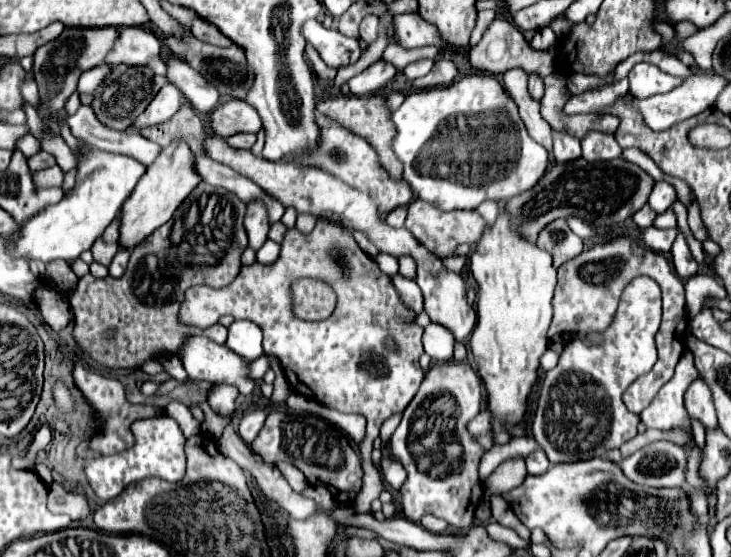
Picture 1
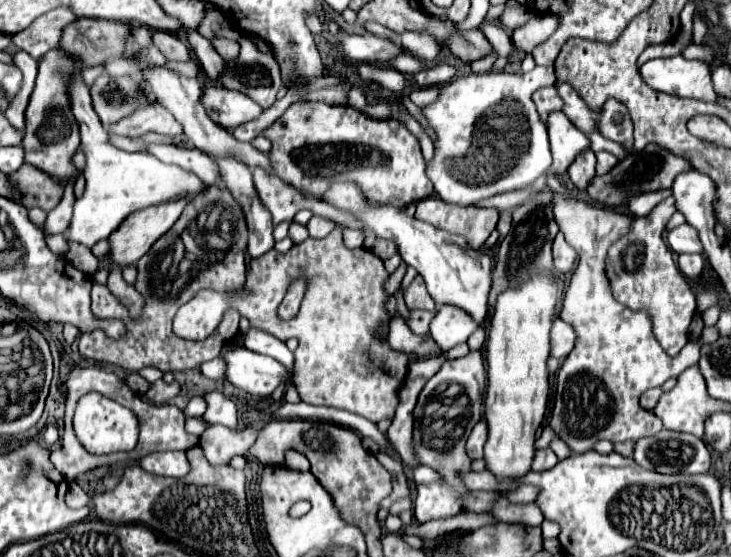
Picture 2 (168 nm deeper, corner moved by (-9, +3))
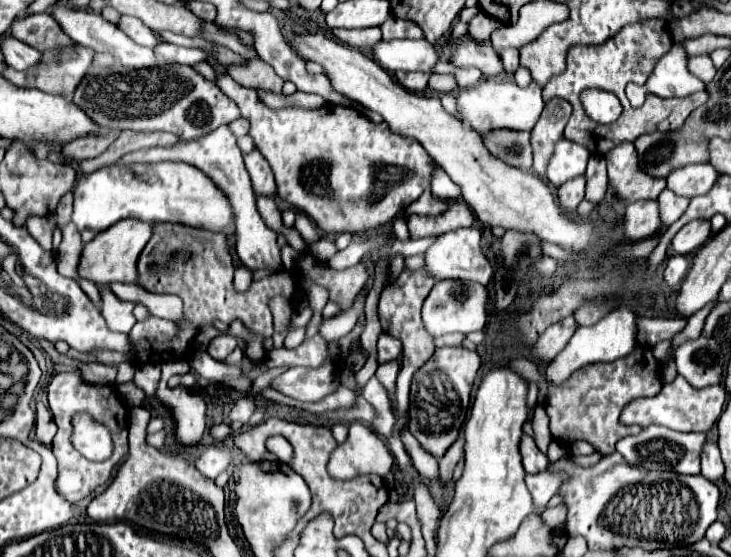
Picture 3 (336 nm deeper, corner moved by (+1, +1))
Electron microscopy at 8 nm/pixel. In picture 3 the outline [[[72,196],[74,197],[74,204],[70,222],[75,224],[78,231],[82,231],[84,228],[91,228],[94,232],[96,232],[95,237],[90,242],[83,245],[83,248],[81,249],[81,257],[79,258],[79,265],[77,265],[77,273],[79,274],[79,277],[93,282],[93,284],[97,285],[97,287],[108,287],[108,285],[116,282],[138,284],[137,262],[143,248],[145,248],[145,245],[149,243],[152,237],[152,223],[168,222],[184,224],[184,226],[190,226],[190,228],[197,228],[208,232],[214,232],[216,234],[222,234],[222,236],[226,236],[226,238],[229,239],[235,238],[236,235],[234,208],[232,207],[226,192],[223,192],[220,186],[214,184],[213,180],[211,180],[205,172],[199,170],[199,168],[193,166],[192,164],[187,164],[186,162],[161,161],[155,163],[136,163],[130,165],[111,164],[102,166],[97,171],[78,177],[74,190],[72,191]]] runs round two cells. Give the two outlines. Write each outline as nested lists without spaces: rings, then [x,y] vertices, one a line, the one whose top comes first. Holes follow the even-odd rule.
[[[161,161],[102,166],[97,171],[78,177],[72,196],[74,197],[74,204],[70,222],[75,224],[78,231],[91,228],[97,233],[112,227],[119,220],[134,218],[149,223],[184,224],[184,226],[190,226],[190,228],[222,234],[222,236],[229,239],[235,238],[236,235],[234,208],[226,192],[223,192],[220,186],[214,184],[205,172],[186,162]]]
[[[134,218],[119,220],[112,227],[97,232],[95,237],[81,249],[77,265],[79,277],[93,282],[97,287],[108,287],[116,282],[138,284],[138,258],[151,237],[152,223]]]

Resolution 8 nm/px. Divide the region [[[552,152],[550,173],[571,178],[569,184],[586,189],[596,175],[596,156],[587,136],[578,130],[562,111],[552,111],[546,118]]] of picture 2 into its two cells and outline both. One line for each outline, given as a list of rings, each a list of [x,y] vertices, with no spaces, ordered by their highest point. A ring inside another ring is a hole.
[[[552,111],[545,123],[552,152],[549,172],[558,177],[565,177],[572,159],[578,157],[582,150],[590,149],[590,142],[587,136],[562,114],[562,111]]]
[[[592,149],[582,150],[578,157],[572,159],[567,169],[566,178],[571,178],[569,184],[578,189],[586,189],[596,175],[596,156]]]

